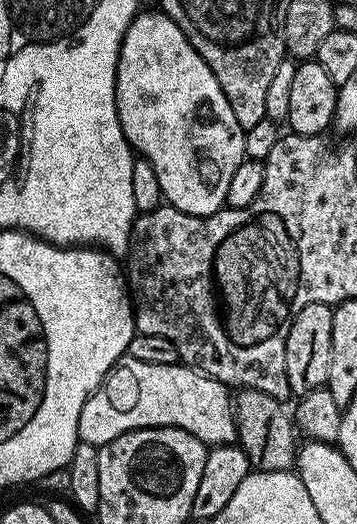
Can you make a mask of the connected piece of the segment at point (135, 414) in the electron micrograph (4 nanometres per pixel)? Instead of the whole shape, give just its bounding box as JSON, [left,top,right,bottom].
[78,355,237,447]

